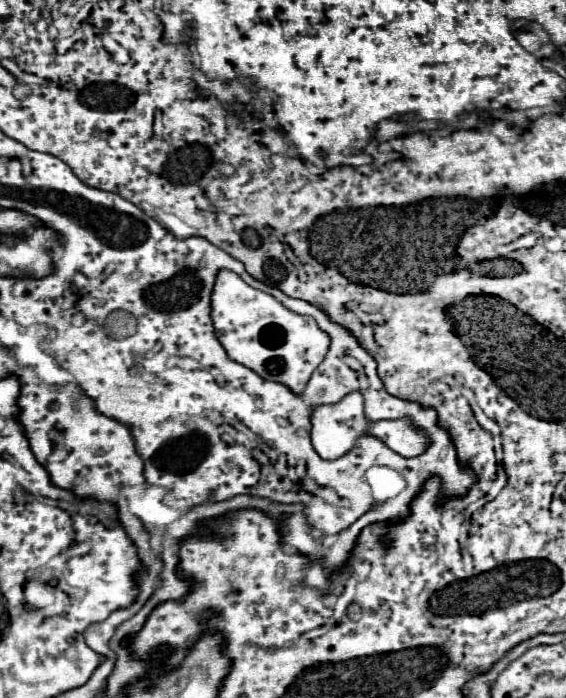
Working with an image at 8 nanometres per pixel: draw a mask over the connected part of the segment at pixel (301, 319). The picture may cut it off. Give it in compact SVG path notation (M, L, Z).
M221 270L215 280L211 308L215 332L229 358L245 364L267 380L289 386L297 394L303 392L311 368L317 368L317 364L323 362L331 346L329 334L317 326L315 318L287 310L271 294L251 288L229 270Z

